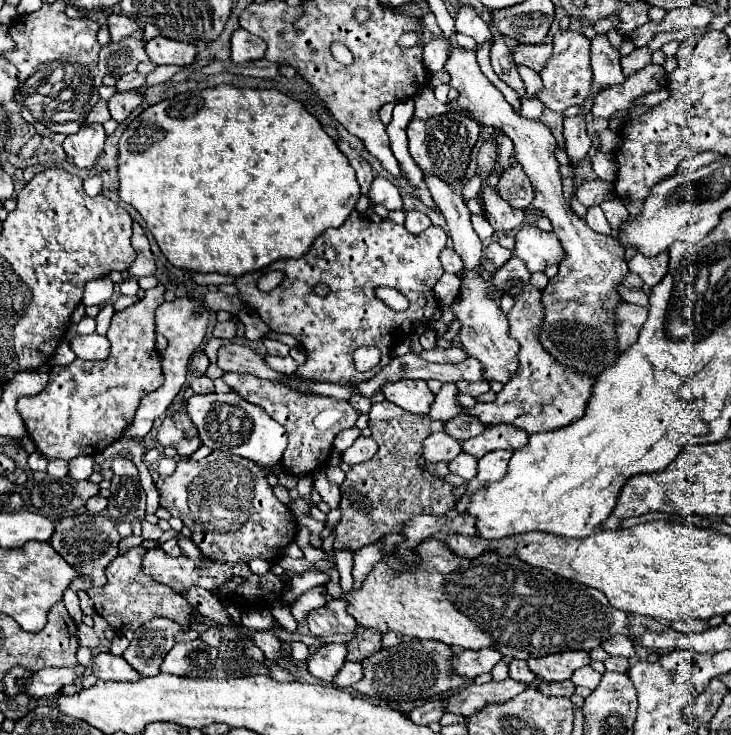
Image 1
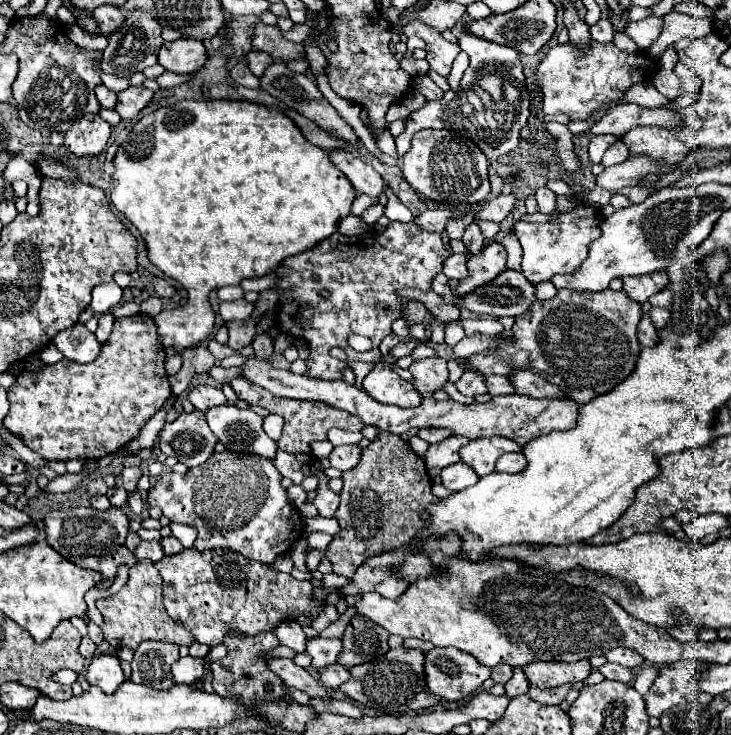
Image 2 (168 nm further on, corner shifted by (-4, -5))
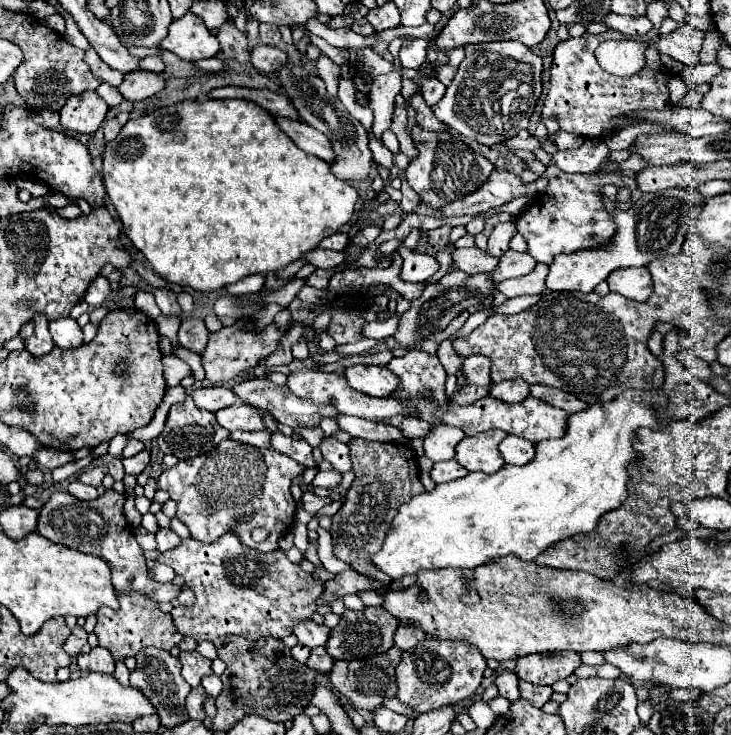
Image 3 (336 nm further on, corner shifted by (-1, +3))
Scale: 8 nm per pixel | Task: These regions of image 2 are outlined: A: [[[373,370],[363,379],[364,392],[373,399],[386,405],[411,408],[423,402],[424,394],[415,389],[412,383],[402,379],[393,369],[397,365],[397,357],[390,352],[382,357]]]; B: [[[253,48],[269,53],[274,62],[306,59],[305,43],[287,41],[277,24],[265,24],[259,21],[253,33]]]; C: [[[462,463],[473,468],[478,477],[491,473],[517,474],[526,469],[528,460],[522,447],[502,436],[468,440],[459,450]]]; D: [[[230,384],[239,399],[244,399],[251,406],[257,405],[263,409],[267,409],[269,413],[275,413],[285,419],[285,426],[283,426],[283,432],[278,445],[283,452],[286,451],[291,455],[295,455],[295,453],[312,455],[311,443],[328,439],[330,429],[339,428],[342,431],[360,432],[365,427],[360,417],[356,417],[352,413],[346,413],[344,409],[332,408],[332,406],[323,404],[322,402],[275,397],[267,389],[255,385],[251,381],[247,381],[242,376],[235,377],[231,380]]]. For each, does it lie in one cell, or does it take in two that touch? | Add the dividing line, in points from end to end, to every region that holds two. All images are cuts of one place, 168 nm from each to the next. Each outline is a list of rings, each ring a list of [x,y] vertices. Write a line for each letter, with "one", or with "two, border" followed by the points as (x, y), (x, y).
A: one
B: one
C: two, border (521, 452), (505, 452), (495, 462), (494, 471)
D: one

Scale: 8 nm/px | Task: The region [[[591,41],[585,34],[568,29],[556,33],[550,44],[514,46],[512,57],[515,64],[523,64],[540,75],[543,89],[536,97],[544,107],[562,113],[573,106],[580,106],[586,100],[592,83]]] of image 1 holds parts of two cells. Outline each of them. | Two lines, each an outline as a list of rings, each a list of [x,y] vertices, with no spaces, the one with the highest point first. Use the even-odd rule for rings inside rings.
[[[573,30],[559,31],[554,35],[554,48],[547,65],[540,72],[542,91],[536,94],[544,107],[554,112],[564,112],[573,106],[580,106],[591,91],[592,68],[590,65],[591,41],[585,34]]]
[[[539,43],[537,45],[518,44],[514,47],[512,57],[515,64],[523,64],[523,66],[527,66],[527,68],[534,70],[539,75],[545,65],[547,65],[554,50],[552,43]]]

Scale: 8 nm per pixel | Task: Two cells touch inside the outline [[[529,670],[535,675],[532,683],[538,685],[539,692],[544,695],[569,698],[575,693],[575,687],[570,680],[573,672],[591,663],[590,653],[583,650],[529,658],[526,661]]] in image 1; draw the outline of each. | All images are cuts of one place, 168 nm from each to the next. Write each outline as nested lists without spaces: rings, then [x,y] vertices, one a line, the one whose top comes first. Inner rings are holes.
[[[583,650],[566,651],[561,653],[529,658],[526,661],[529,670],[538,680],[547,683],[569,680],[578,668],[591,663],[590,653]]]
[[[535,677],[534,680],[532,680],[532,683],[534,685],[538,685],[539,692],[548,696],[569,698],[576,690],[576,686],[574,686],[570,679],[563,680],[562,682],[547,683],[542,680],[538,680]]]

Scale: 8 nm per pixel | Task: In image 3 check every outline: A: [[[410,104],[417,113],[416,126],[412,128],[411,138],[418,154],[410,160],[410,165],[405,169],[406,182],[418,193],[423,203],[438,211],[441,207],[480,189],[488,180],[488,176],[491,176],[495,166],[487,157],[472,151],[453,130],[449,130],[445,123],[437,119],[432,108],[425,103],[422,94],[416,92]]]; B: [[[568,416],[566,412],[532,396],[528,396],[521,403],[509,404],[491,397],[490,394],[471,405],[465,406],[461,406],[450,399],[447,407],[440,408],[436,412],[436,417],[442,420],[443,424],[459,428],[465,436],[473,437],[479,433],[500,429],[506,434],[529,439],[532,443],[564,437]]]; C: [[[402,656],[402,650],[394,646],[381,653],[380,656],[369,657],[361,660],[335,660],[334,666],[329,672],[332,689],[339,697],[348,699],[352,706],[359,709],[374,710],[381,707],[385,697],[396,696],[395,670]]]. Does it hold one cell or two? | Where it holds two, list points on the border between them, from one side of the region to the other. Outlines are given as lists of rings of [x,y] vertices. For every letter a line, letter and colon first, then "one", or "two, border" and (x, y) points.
A: two, border (416, 126), (434, 131), (449, 130)
B: one
C: one

